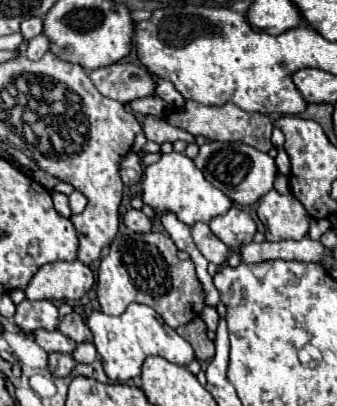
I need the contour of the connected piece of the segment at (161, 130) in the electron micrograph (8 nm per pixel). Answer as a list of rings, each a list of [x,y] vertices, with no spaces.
[[[146,116],[144,124],[142,124],[142,132],[148,140],[156,142],[156,144],[164,144],[164,142],[176,142],[176,140],[184,140],[184,142],[194,142],[194,136],[182,128],[172,126],[166,118],[162,116]]]

